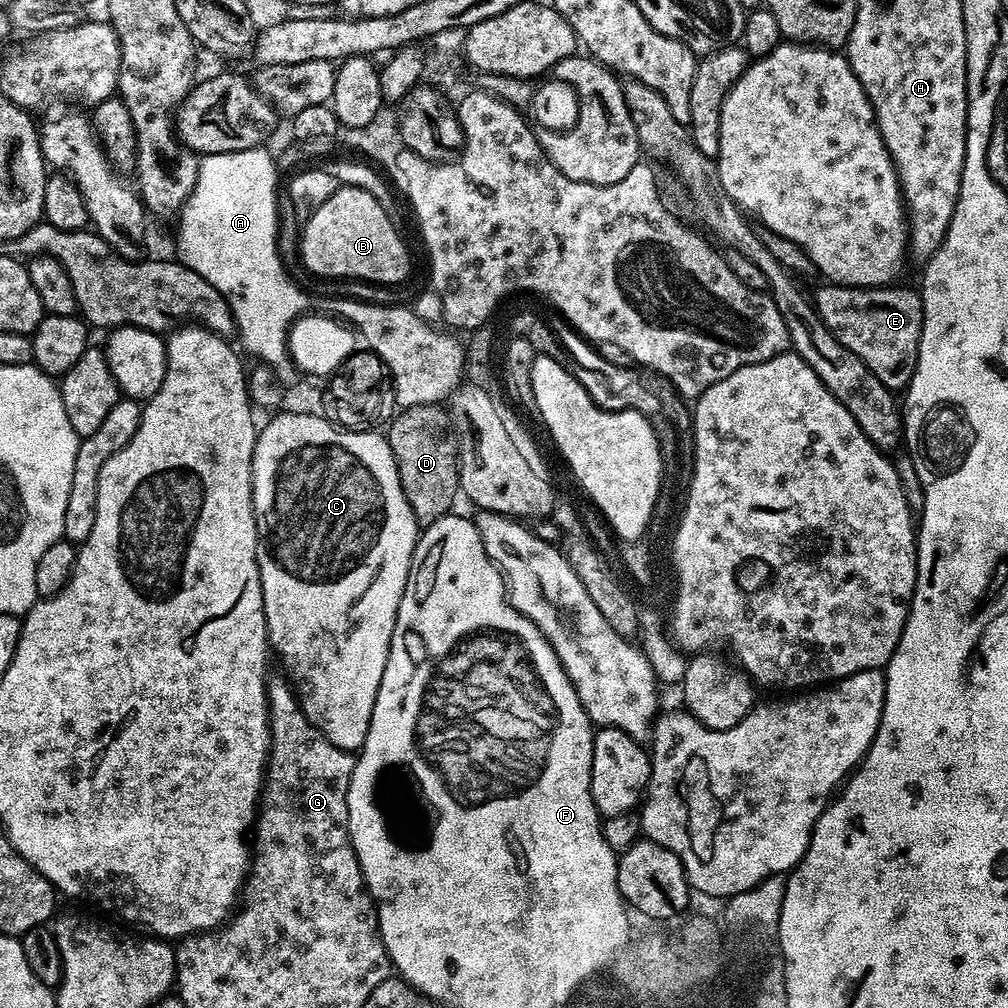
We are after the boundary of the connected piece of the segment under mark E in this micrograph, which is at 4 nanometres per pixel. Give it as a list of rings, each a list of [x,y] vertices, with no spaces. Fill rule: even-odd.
[[[845,284],[823,285],[814,295],[816,313],[822,322],[888,388],[907,389],[916,369],[918,346],[924,321],[924,307],[919,291],[901,286],[882,288],[848,288]]]

